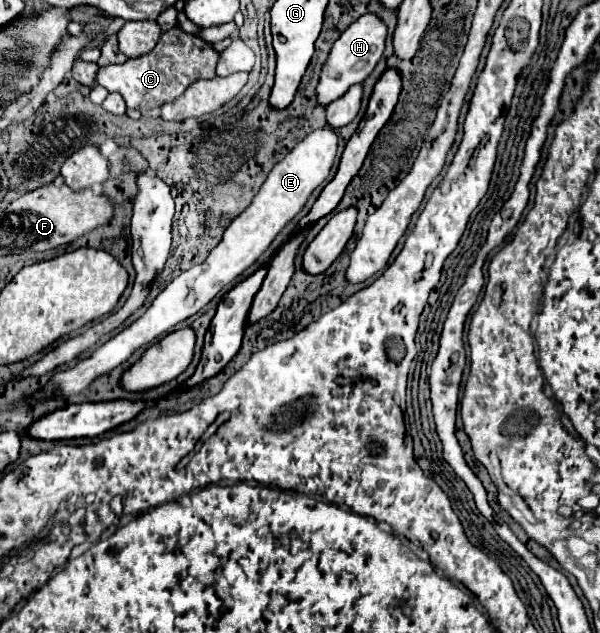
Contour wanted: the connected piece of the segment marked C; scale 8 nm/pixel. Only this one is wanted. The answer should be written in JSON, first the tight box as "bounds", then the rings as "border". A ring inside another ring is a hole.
{"bounds":[97,26,217,108],"border":[[[179,26],[161,34],[157,46],[139,58],[131,58],[125,64],[111,64],[97,70],[97,84],[109,92],[117,92],[127,102],[127,108],[159,108],[161,104],[175,100],[181,92],[199,78],[213,78],[217,54],[211,44],[201,38],[183,32]]]}

